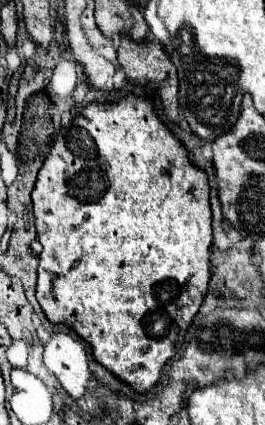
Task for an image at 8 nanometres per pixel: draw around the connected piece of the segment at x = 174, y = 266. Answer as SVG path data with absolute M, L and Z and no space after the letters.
M124 95L116 103L90 103L86 105L72 121L70 127L60 131L40 173L36 187L32 191L34 203L34 217L36 217L36 231L38 241L42 243L44 251L40 253L40 267L38 267L38 287L36 299L42 305L46 317L52 323L66 323L76 333L88 341L94 349L94 357L102 363L108 371L112 371L122 381L130 383L138 393L148 391L154 383L158 383L164 365L176 355L180 345L184 343L186 329L190 327L194 315L198 313L210 281L210 247L212 247L212 211L210 211L210 187L206 171L196 167L182 145L180 139L158 119L154 103L150 97L138 95Z

